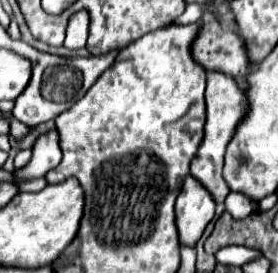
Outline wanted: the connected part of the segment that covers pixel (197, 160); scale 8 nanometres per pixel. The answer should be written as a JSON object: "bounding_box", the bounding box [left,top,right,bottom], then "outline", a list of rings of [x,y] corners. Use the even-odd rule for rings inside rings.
{"bounding_box":[190,72,248,204],"outline":[[[208,72],[208,82],[206,82],[206,112],[208,112],[208,120],[206,120],[206,136],[204,142],[198,150],[198,154],[192,160],[190,166],[190,174],[194,178],[198,178],[208,192],[214,196],[214,200],[220,204],[226,200],[226,196],[230,194],[230,188],[222,176],[222,164],[224,164],[224,150],[228,146],[228,142],[232,140],[236,126],[240,124],[240,120],[246,116],[248,112],[248,98],[244,94],[244,90],[238,88],[236,80],[222,74],[222,72]]]}

